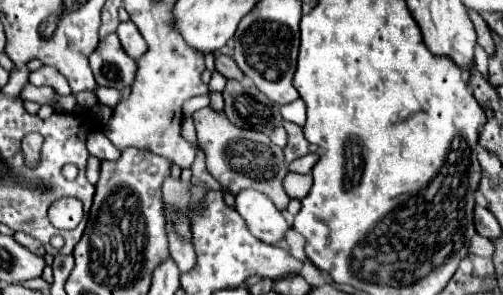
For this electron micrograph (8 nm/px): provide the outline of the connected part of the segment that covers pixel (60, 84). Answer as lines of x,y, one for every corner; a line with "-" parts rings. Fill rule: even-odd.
41,67
39,71
33,71
29,75
29,83
41,87
41,85
49,85
53,87
59,95
71,95
69,83
65,81
65,77
55,69
55,67

